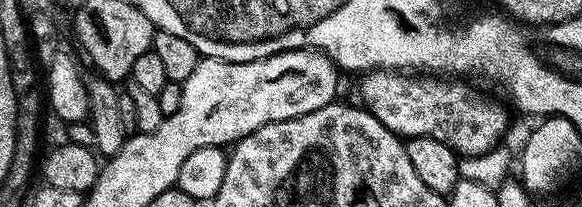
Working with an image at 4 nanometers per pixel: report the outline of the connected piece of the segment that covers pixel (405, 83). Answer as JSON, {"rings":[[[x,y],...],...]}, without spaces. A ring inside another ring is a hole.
{"rings":[[[376,70],[363,74],[362,99],[367,111],[374,114],[387,129],[393,131],[399,137],[432,137],[454,150],[454,154],[483,155],[499,146],[506,135],[506,126],[510,123],[510,115],[506,112],[507,104],[493,103],[485,99],[474,87],[469,87],[469,82],[455,81],[450,77],[422,77],[414,73],[403,73],[400,71]]]}

